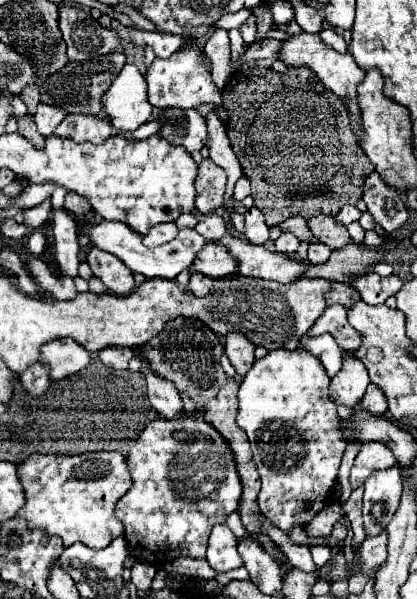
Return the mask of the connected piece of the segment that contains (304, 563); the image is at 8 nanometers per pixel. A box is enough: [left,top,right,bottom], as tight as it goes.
[262,518,316,573]

